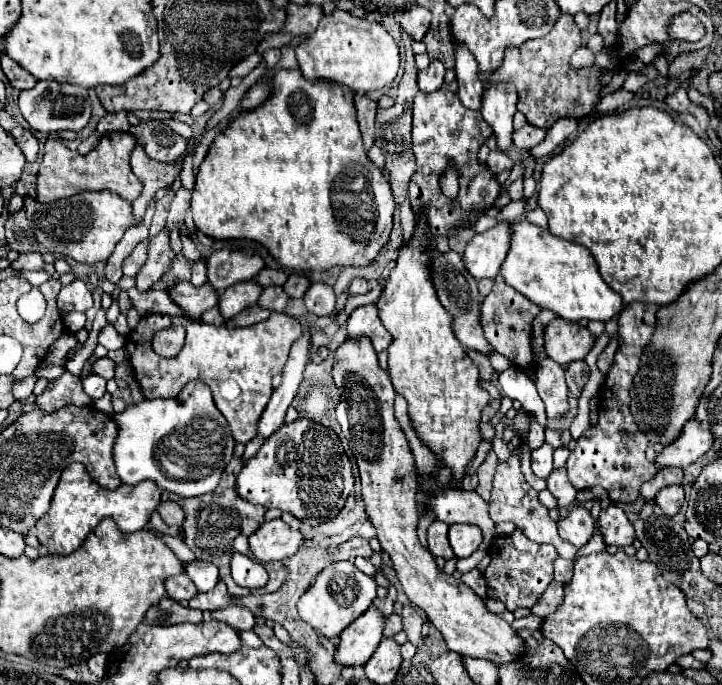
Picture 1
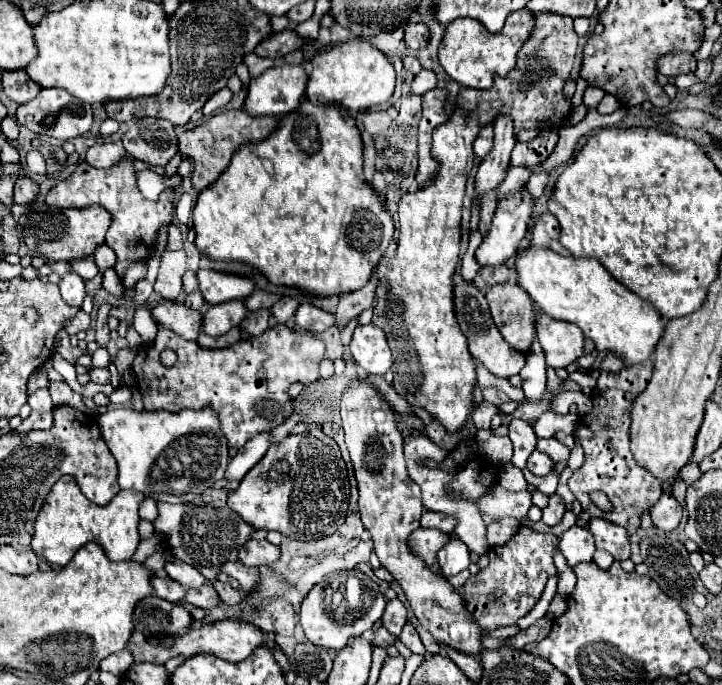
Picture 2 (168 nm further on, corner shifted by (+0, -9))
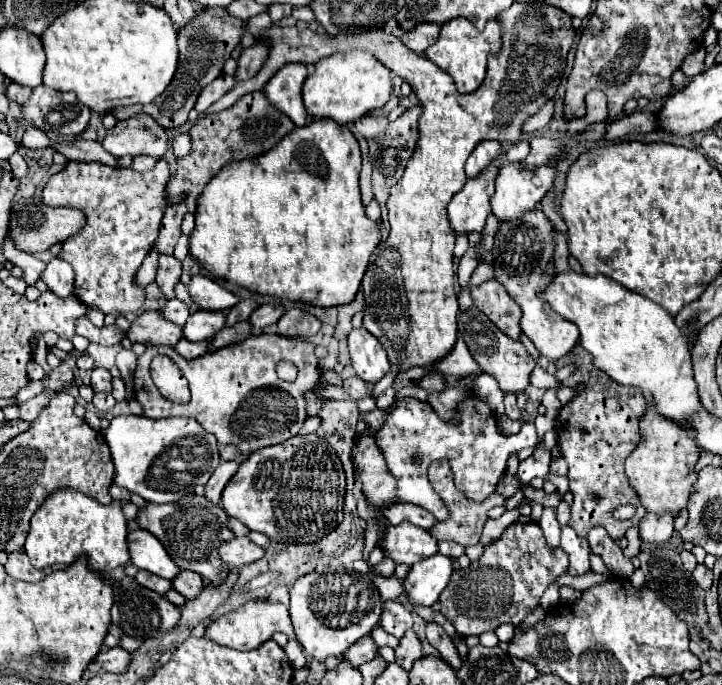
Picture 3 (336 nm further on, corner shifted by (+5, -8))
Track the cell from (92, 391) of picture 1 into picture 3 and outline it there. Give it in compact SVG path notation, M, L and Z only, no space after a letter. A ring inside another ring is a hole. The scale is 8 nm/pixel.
M98 392L98 394L94 394L94 400L92 400L92 404L94 404L94 406L100 410L100 412L106 412L106 410L114 408L116 400L114 400L110 394L102 394L102 392Z

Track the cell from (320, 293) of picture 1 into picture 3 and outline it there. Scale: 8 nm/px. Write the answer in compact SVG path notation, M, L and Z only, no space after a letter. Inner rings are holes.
M292 308L288 310L276 324L276 334L288 336L288 338L310 338L320 330L322 322L308 314L306 310Z

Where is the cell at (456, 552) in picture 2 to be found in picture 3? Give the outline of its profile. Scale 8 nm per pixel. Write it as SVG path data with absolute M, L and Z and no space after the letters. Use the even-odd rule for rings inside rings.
M434 554L422 562L410 566L404 578L404 594L412 606L432 606L438 602L440 592L450 582L452 558Z

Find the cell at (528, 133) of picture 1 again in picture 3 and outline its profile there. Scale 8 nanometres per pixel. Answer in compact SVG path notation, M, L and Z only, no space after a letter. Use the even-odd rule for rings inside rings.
M520 140L520 142L516 142L516 144L510 146L510 150L506 152L506 158L514 160L514 162L520 162L520 160L524 160L528 156L528 152L530 152L528 140Z

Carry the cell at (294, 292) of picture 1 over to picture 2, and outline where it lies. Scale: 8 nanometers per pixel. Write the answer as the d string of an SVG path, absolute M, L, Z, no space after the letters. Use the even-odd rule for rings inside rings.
M281 297L273 307L271 307L271 313L273 313L273 319L277 323L285 323L289 317L295 315L299 307L299 301L295 297Z

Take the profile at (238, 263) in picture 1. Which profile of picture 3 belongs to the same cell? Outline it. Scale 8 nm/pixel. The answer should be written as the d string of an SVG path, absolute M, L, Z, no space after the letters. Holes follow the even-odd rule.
M192 276L190 284L188 284L188 292L194 300L194 304L200 310L208 310L208 312L226 312L230 310L238 298L228 292L226 288L222 288L218 282L214 282L208 276Z

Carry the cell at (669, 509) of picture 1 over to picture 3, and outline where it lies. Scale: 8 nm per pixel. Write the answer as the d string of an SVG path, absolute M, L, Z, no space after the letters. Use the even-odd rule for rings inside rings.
M648 512L642 522L638 524L640 528L640 540L646 544L664 544L672 538L674 534L674 518L670 514L652 514Z

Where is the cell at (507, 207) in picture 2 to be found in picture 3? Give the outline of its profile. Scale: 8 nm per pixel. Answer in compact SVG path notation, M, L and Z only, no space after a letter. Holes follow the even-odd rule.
M504 160L496 178L496 194L492 196L492 212L498 220L514 220L538 206L542 196L552 188L554 166L538 166L528 170L522 162Z

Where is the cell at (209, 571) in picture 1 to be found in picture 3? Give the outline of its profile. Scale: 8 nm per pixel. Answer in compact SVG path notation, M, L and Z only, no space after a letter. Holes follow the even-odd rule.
M132 528L128 532L128 550L132 564L156 576L172 580L180 572L180 568L166 554L164 546L158 542L158 538L154 538L150 532L142 528Z

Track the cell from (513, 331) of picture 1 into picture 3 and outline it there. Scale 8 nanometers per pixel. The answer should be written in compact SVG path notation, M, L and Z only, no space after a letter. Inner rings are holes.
M496 280L482 282L480 286L470 288L474 306L482 310L490 322L494 322L506 336L518 340L520 330L520 306L508 298L504 286Z

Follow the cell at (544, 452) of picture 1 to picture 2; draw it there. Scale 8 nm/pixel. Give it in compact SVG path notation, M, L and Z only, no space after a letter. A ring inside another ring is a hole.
M533 451L531 457L527 459L527 469L529 469L533 475L537 475L537 477L547 475L547 473L551 471L551 467L553 467L551 457L545 455L545 453L541 453L541 451Z

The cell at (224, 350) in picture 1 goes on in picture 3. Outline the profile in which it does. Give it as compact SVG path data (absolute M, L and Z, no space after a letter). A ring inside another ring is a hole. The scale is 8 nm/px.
M258 334L240 344L230 344L194 360L178 356L172 346L148 346L138 358L134 372L134 396L142 404L144 416L148 418L158 420L170 416L192 416L206 432L216 436L220 446L232 444L242 454L252 454L260 448L282 444L300 432L308 418L304 394L312 392L318 380L320 370L312 342L276 334ZM258 346L268 346L272 350L264 352ZM158 354L172 358L190 382L192 400L188 404L174 404L166 400L154 386L150 378L150 362ZM280 360L290 360L298 366L298 378L294 382L284 382L276 376L276 362Z

